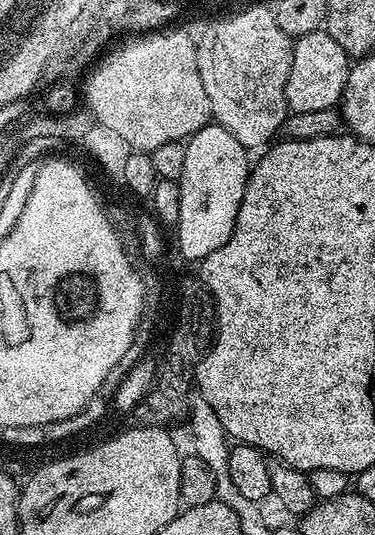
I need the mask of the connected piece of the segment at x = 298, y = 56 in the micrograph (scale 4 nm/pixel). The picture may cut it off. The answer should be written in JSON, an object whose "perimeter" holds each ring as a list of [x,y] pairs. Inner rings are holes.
{"perimeter":[[[324,28],[311,31],[293,41],[291,71],[287,75],[285,98],[290,110],[295,113],[303,111],[323,111],[332,109],[345,94],[345,84],[349,78],[351,58],[349,54],[331,39]]]}

